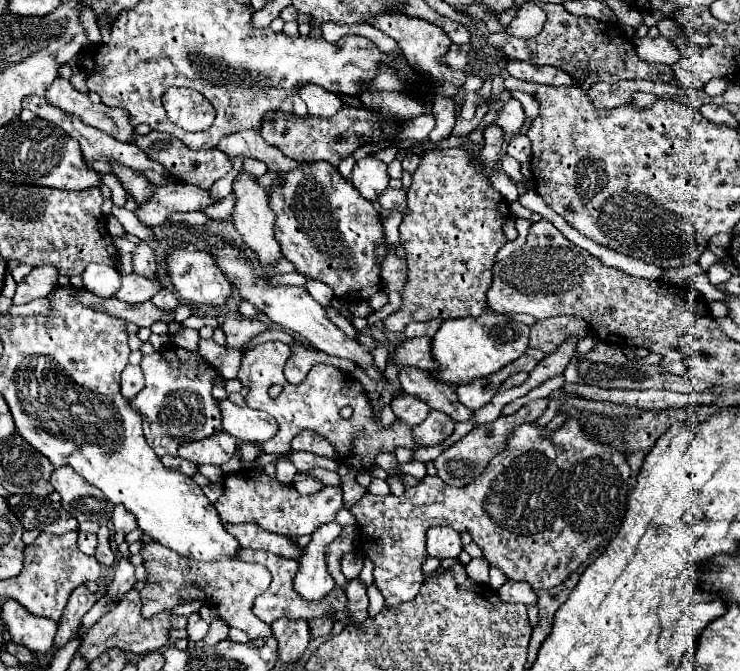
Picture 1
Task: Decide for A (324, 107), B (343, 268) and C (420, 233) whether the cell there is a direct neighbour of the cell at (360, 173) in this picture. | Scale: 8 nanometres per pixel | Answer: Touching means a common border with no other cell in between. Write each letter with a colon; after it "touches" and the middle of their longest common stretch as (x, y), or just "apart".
A: apart
B: touches (360, 193)
C: apart

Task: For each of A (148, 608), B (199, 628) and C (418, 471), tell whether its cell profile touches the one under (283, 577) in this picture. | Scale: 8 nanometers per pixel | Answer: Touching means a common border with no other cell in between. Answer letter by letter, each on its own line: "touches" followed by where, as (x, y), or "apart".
A: touches (262, 592)
B: apart
C: apart

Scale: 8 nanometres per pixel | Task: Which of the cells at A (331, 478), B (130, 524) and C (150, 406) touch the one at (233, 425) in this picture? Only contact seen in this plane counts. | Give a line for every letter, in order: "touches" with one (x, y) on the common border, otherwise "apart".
A: apart
B: apart
C: touches (220, 415)

